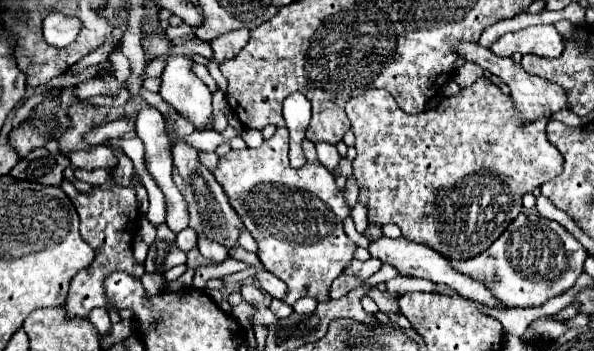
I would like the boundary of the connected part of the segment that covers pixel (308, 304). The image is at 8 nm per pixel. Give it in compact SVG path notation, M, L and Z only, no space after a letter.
M304 296L304 298L300 298L292 308L298 312L298 314L312 314L314 312L314 308L316 308L316 300L314 298L310 298L310 296Z

